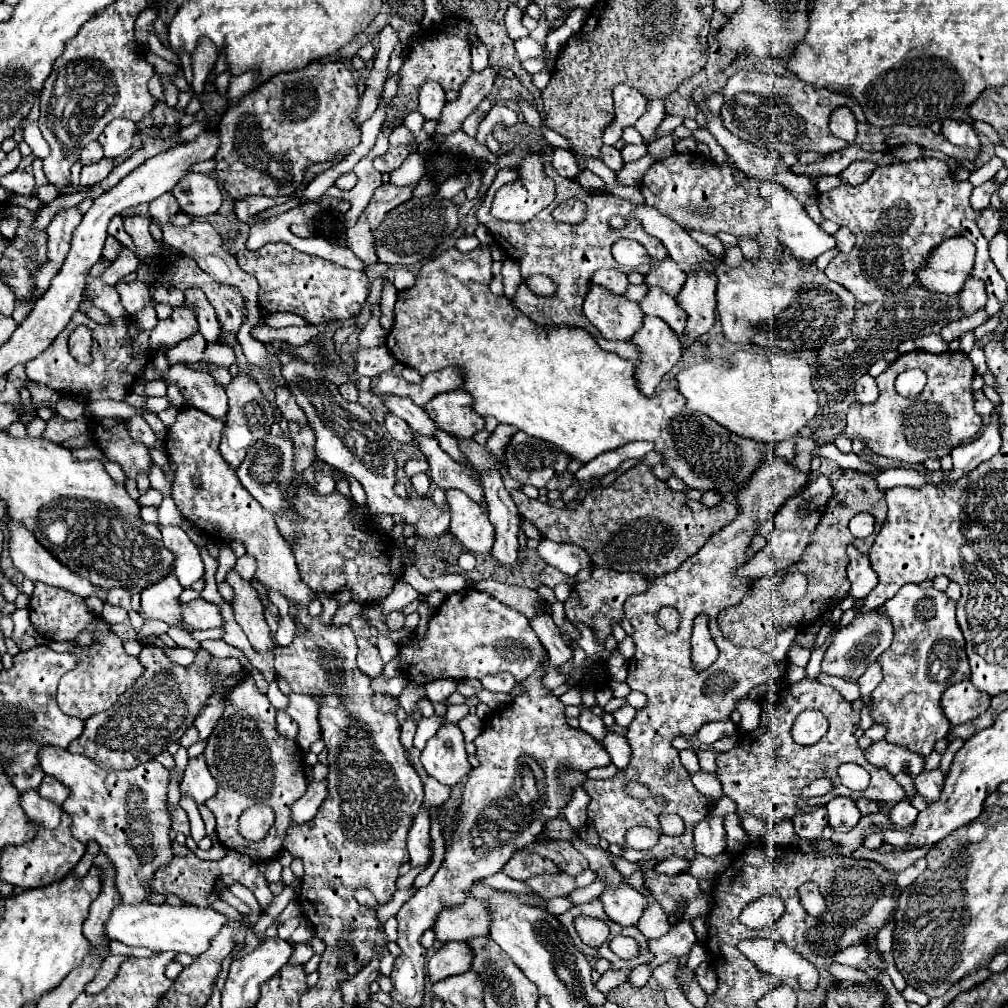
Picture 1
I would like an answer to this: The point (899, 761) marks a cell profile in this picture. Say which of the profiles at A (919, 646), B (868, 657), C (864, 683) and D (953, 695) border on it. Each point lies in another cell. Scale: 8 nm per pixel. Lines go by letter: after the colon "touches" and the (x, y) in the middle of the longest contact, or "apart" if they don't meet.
A: touches (904, 747)
B: apart
C: apart
D: apart

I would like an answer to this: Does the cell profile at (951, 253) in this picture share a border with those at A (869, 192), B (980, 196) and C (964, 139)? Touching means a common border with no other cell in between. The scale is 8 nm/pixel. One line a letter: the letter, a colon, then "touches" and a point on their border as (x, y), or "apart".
A: touches (931, 254)
B: apart
C: apart

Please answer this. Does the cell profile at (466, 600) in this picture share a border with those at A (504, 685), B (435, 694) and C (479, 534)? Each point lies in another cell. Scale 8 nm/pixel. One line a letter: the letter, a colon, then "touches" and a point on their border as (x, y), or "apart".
A: touches (501, 671)
B: touches (439, 679)
C: apart

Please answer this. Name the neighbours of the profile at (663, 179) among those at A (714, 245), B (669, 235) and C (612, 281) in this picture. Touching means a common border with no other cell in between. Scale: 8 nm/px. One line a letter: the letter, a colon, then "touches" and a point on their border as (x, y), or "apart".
A: touches (702, 231)
B: touches (666, 215)
C: apart

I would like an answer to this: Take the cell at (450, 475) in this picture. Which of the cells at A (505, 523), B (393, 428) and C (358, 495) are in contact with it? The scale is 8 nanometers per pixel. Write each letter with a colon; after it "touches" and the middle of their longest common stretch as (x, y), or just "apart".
A: touches (483, 493)
B: touches (411, 435)
C: apart

